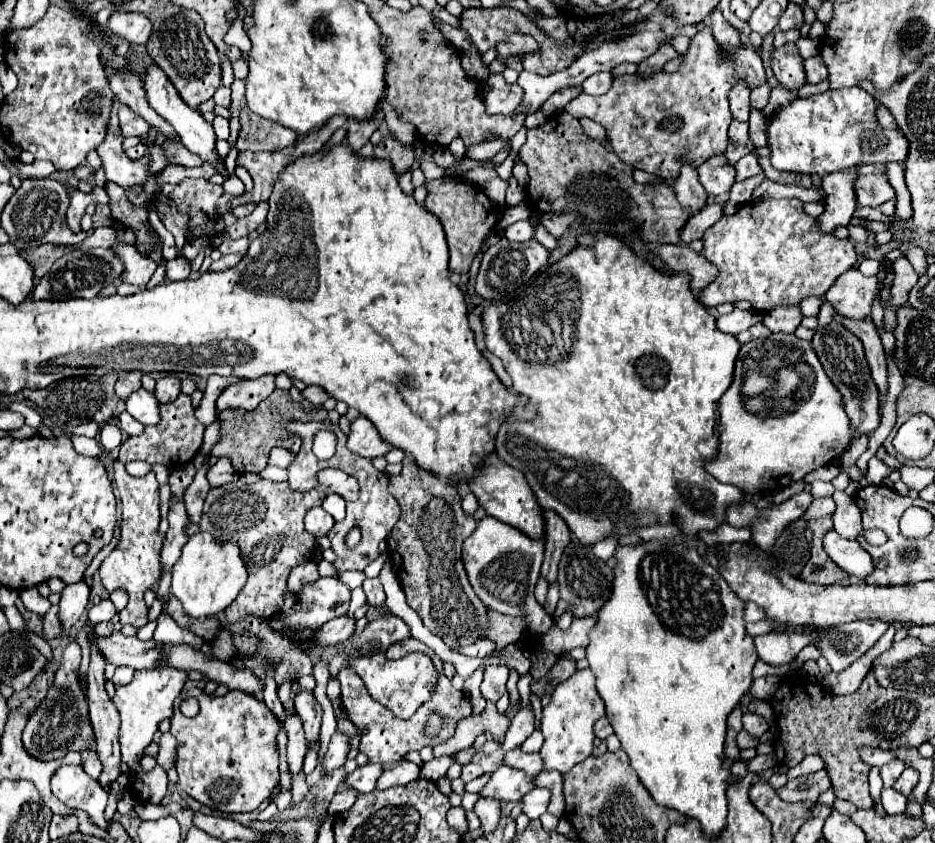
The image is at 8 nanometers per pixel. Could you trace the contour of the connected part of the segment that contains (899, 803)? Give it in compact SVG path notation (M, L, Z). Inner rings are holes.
M883 789L881 797L883 797L883 807L889 815L897 815L907 809L907 799L895 789Z

